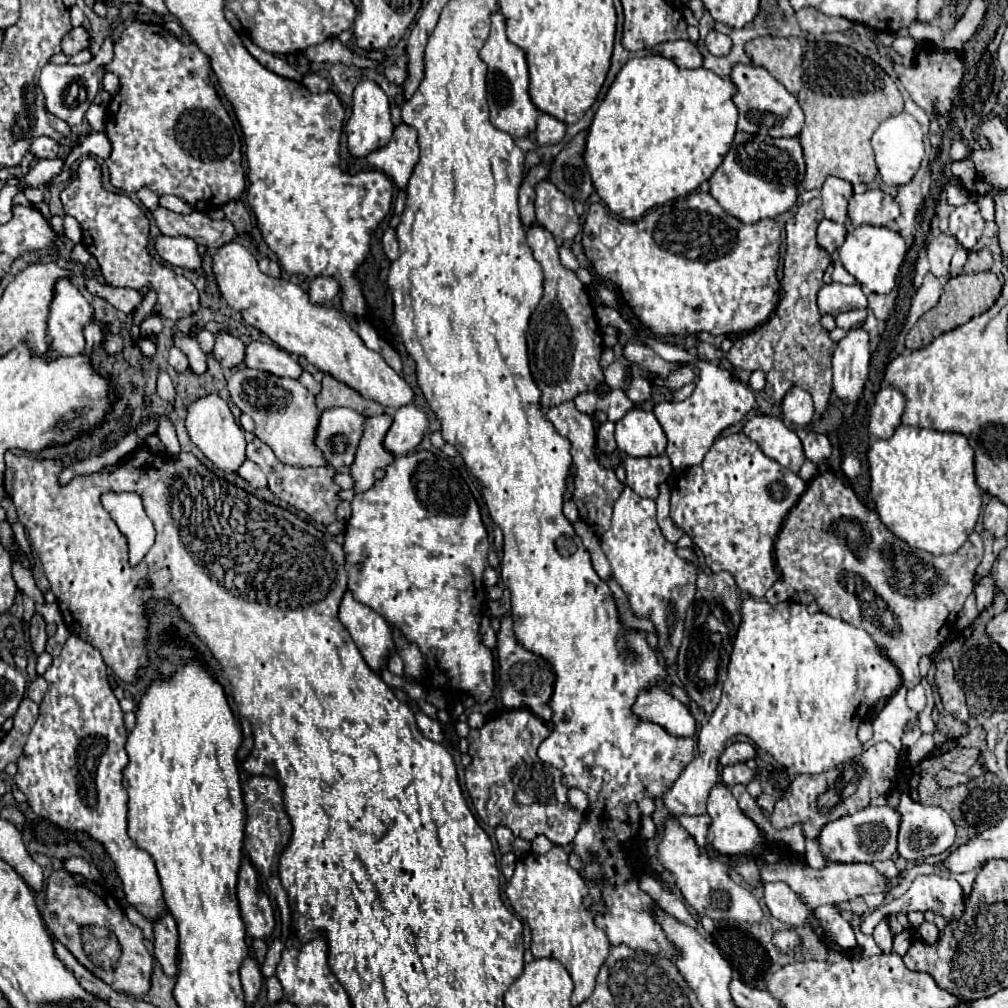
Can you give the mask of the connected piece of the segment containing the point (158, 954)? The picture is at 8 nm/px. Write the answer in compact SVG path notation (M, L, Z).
M171 914L159 918L153 924L155 930L155 958L163 966L163 972L167 976L175 976L179 970L179 932L177 922Z

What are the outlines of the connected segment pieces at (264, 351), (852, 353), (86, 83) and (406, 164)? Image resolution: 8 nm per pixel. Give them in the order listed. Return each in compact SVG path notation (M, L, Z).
M251 342L247 346L245 364L249 368L257 368L275 376L287 376L295 380L303 374L303 368L293 354L281 350L275 344L265 344L265 342Z
M863 328L851 330L833 354L833 392L843 404L855 404L869 374L869 336Z
M95 62L89 64L81 64L81 66L73 66L73 64L63 64L63 66L55 66L55 64L47 64L41 70L41 78L39 78L39 86L45 94L47 100L47 110L51 114L55 114L57 118L65 120L69 126L81 124L85 110L89 108L89 104L93 102L93 98L97 96L99 90L99 76L97 76L97 66Z
M401 124L395 128L391 142L385 148L367 156L367 162L387 174L401 190L405 190L415 164L419 162L419 146L417 146L417 132L411 126Z

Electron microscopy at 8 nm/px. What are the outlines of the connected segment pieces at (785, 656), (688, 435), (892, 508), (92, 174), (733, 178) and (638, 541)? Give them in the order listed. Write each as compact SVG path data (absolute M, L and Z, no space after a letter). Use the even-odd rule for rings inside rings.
M747 598L741 606L741 626L733 642L729 676L723 684L721 702L697 736L697 758L661 796L661 802L673 814L705 814L705 802L717 778L719 756L731 742L751 742L759 754L767 754L777 764L785 766L791 778L799 774L821 774L845 760L857 758L863 752L863 744L857 738L859 724L867 720L879 700L893 696L899 686L899 670L887 656L883 656L865 630L823 612L809 614L807 606L797 602L771 606L767 600Z
M695 358L695 366L699 368L699 380L693 394L683 402L659 402L653 408L653 414L657 416L669 440L665 454L669 456L673 470L685 470L701 464L715 438L727 426L743 420L755 406L753 392L735 380L731 370L703 358Z
M897 426L895 434L887 440L877 440L869 452L869 476L871 494L875 496L875 506L881 522L897 538L907 542L917 550L929 554L953 554L957 552L973 532L979 512L981 512L981 488L973 474L973 450L963 434L937 432L915 426Z
M95 164L93 170L89 170L87 166L79 166L77 178L61 192L61 202L65 212L69 212L81 224L81 244L89 250L89 254L97 258L101 274L105 276L107 284L123 288L141 288L145 284L151 284L151 288L157 292L157 314L171 320L187 318L199 310L197 288L187 278L175 274L169 266L163 266L153 256L149 256L147 216L127 194L107 192L101 186L99 164Z
M737 130L721 166L709 178L711 196L731 216L745 224L775 218L787 212L797 200L797 174L805 172L799 138L771 138Z
M629 486L621 492L619 500L613 508L613 524L611 528L601 534L601 548L613 568L613 580L623 588L623 592L629 598L629 606L637 618L649 618L657 632L657 652L665 666L673 666L677 662L677 650L681 648L683 640L683 620L689 604L695 596L695 584L697 584L697 564L689 562L685 558L679 558L675 554L675 546L665 540L661 534L657 520L655 520L655 502L649 498L637 496Z

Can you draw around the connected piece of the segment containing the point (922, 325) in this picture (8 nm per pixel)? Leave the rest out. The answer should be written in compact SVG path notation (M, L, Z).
M981 272L981 274L961 274L957 278L951 278L947 284L945 284L945 290L939 298L939 304L933 306L929 312L925 312L917 324L911 328L911 332L907 334L907 340L905 340L905 346L909 350L919 350L927 344L931 344L939 334L945 334L965 322L969 322L973 316L979 316L983 314L985 310L989 310L997 296L1001 294L1001 282L999 278L993 274L993 272Z

